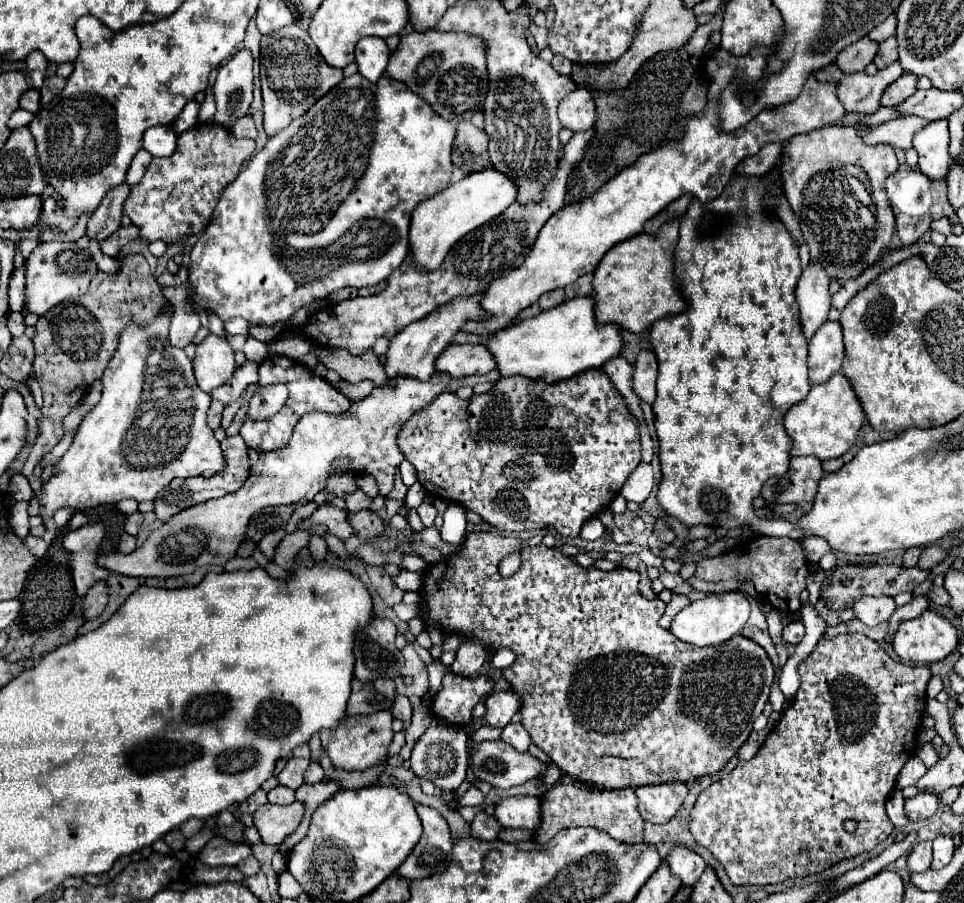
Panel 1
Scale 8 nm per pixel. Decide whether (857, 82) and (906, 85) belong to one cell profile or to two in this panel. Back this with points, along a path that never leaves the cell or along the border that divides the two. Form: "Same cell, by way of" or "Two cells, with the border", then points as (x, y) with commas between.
Two cells, with the border (881, 106), (880, 99), (884, 91), (896, 79), (899, 79), (907, 72)

